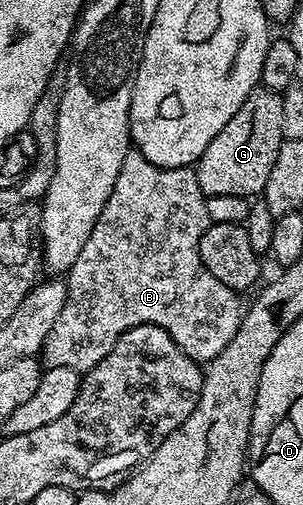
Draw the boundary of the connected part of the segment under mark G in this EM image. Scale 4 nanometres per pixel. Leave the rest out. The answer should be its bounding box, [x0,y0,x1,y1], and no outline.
[195,88,286,199]

